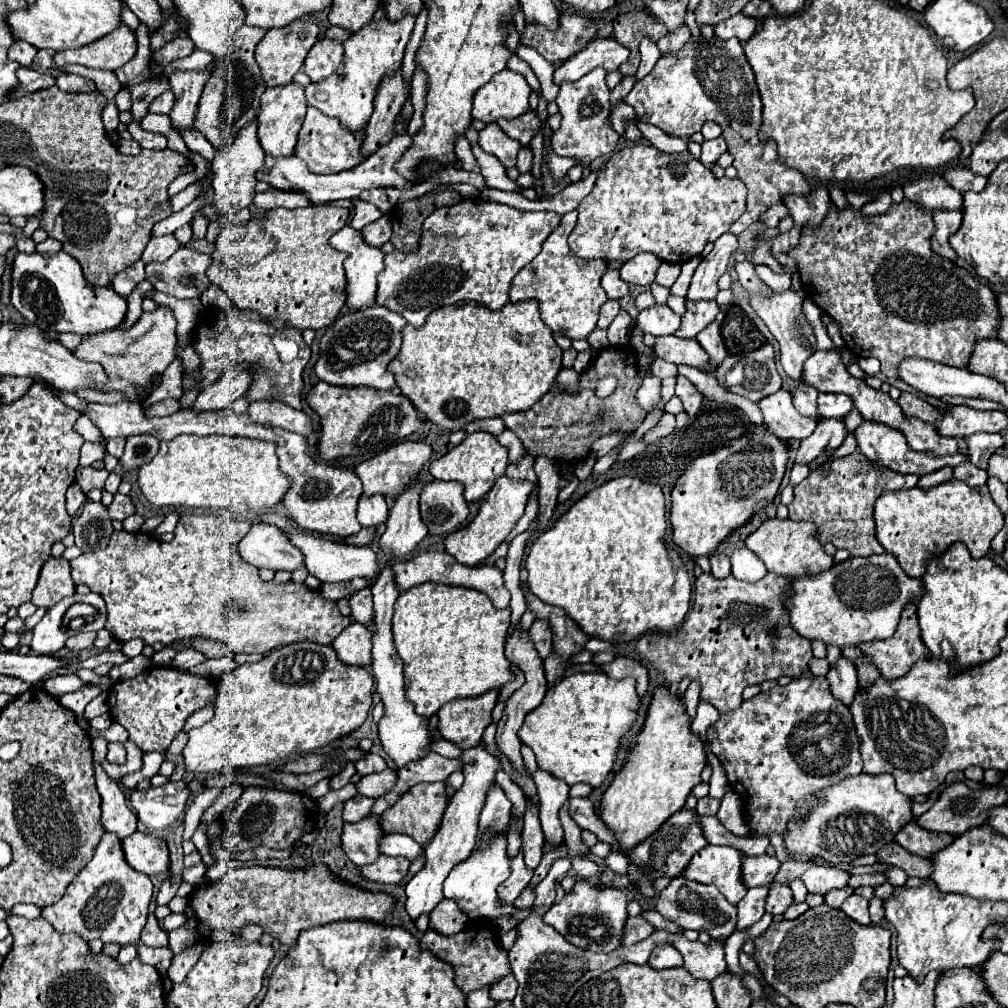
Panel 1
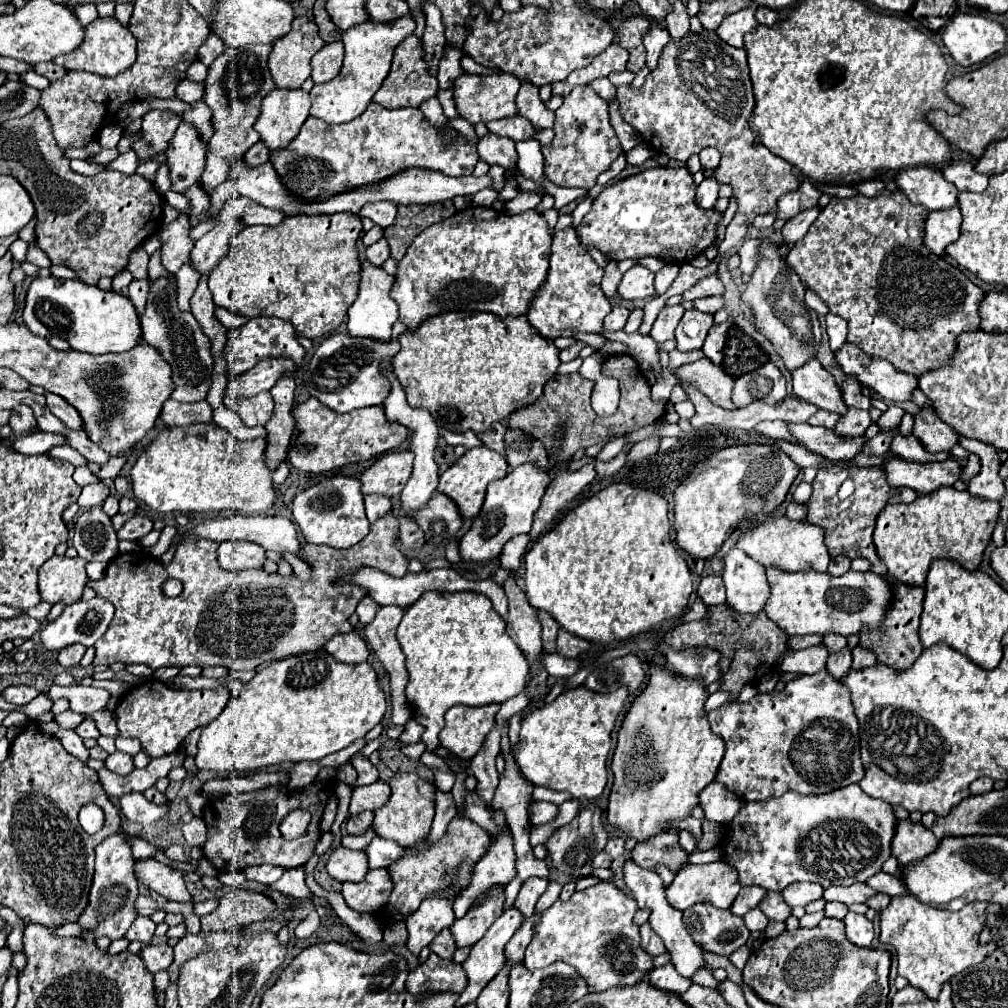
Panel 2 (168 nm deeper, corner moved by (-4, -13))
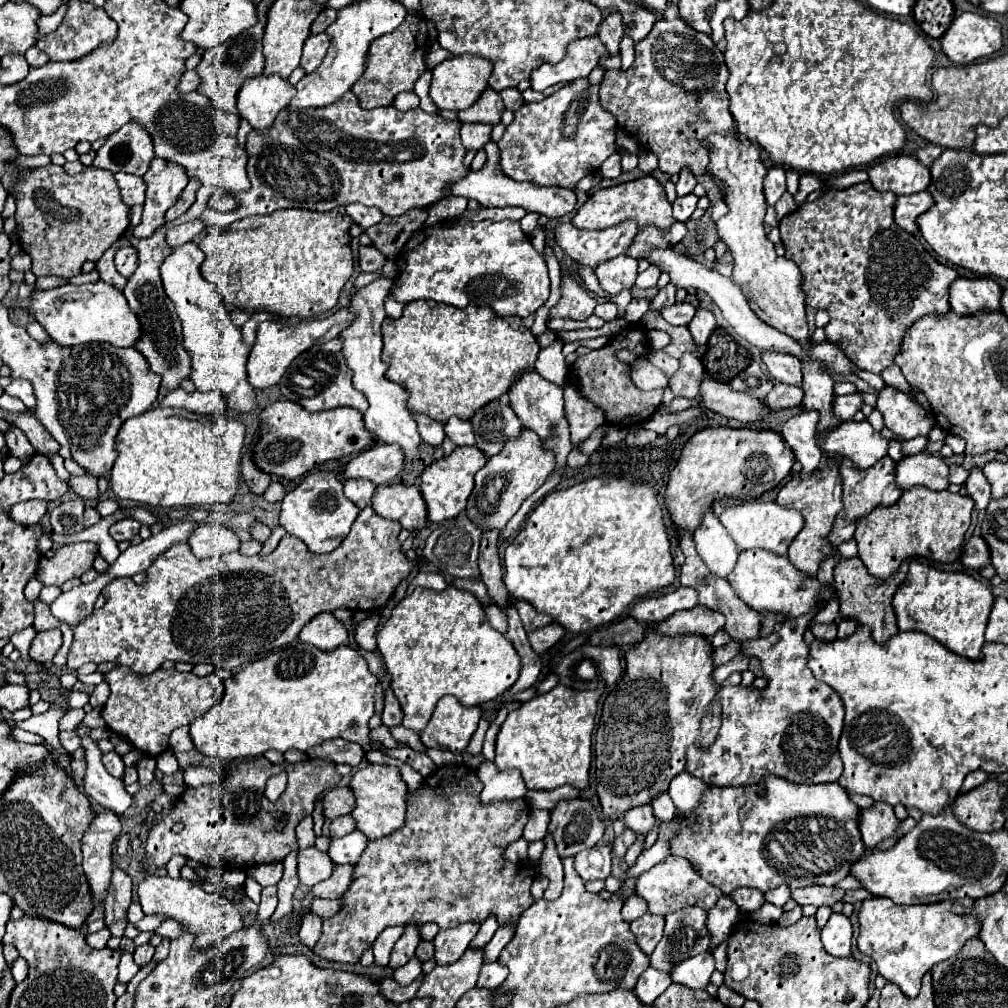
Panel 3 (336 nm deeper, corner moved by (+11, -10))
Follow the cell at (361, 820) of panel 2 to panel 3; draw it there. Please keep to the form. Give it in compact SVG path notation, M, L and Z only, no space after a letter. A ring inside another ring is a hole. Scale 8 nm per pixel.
M350 814L340 816L340 818L332 820L332 824L330 824L330 836L346 836L346 834L350 834L354 830L356 830L356 824L354 824ZM336 832L342 832L342 834L336 834Z

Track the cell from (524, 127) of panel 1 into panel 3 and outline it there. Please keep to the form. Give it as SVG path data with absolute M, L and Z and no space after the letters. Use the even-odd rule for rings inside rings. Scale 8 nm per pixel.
M486 88L470 108L458 112L458 120L460 122L498 124L502 110L504 110L504 104L502 104L500 94L496 94L492 88Z

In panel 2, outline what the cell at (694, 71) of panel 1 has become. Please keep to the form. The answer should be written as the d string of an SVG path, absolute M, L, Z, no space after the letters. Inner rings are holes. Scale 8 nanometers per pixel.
M715 31L693 33L679 43L669 41L659 57L657 69L647 75L645 85L641 89L619 87L617 99L621 117L631 127L635 127L651 147L671 159L685 163L703 147L717 147L721 151L721 163L715 169L715 177L719 183L729 183L733 187L733 195L739 199L739 209L725 229L725 239L719 247L719 255L705 269L697 269L691 263L681 265L681 271L667 293L653 297L643 307L645 315L639 333L649 335L655 317L665 307L665 301L671 295L681 295L685 289L693 287L693 283L697 279L703 279L703 275L707 277L717 271L723 255L743 243L753 219L757 215L775 213L779 197L797 191L799 179L797 175L793 175L791 163L779 159L763 145L753 145L755 133L749 127L749 117L753 115L755 95L749 79L747 51L723 43L715 35Z

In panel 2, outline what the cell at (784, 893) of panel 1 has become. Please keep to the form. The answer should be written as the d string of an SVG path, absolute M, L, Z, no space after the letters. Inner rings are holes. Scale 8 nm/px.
M769 891L769 895L765 895L765 899L759 903L759 909L771 921L787 921L787 917L791 915L791 907L783 901L781 893L775 893L775 891Z

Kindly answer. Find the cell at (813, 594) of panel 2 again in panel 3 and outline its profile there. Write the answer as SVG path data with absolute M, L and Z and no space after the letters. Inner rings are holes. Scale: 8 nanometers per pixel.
M760 548L742 550L734 570L726 580L750 608L758 612L784 612L788 618L802 616L810 610L820 610L816 598L824 596L824 600L828 602L834 594L832 588L822 588L816 578L804 578L804 574L798 572L786 556L778 556Z

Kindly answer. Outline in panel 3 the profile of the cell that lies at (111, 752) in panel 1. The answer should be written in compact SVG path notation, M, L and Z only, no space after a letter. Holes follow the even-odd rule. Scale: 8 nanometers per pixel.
M116 752L104 754L104 756L102 756L102 762L104 762L108 774L112 774L114 778L120 778L120 780L124 778L124 762L122 762L122 758L120 758Z

